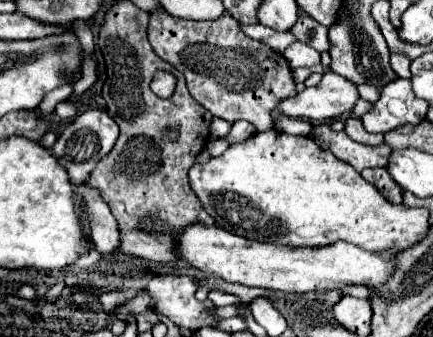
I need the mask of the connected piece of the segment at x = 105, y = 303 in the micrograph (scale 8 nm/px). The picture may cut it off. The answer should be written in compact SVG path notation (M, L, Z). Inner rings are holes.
M117 290L117 292L101 292L99 294L99 304L103 306L105 312L111 312L123 300L127 300L127 294L121 292L121 290Z

